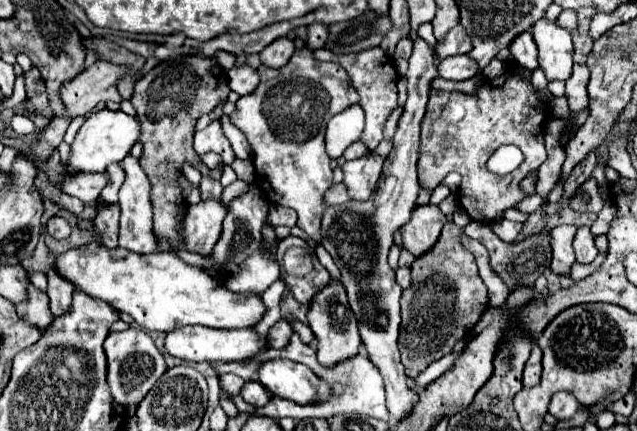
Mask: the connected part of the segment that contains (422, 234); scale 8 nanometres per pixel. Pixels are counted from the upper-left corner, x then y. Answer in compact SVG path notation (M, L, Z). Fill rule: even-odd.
M432 204L418 206L410 222L400 228L404 250L408 250L414 258L426 254L440 238L444 224L446 224L446 216L440 212L438 206Z

